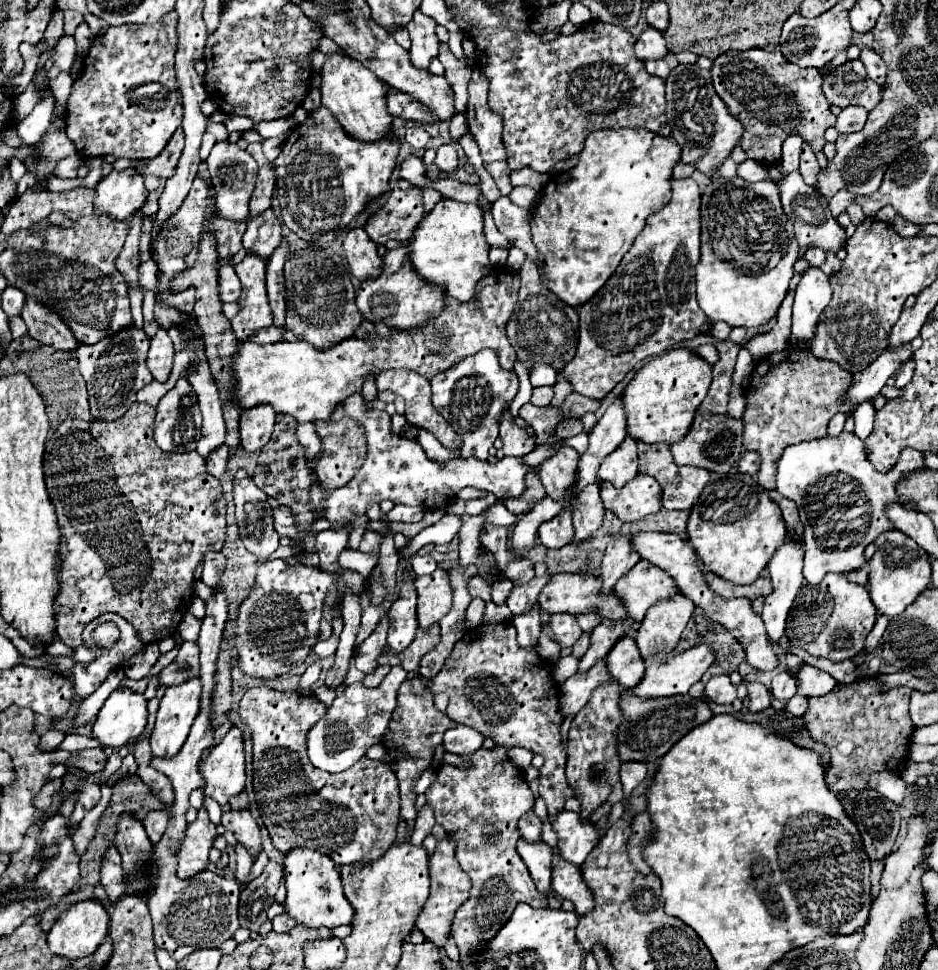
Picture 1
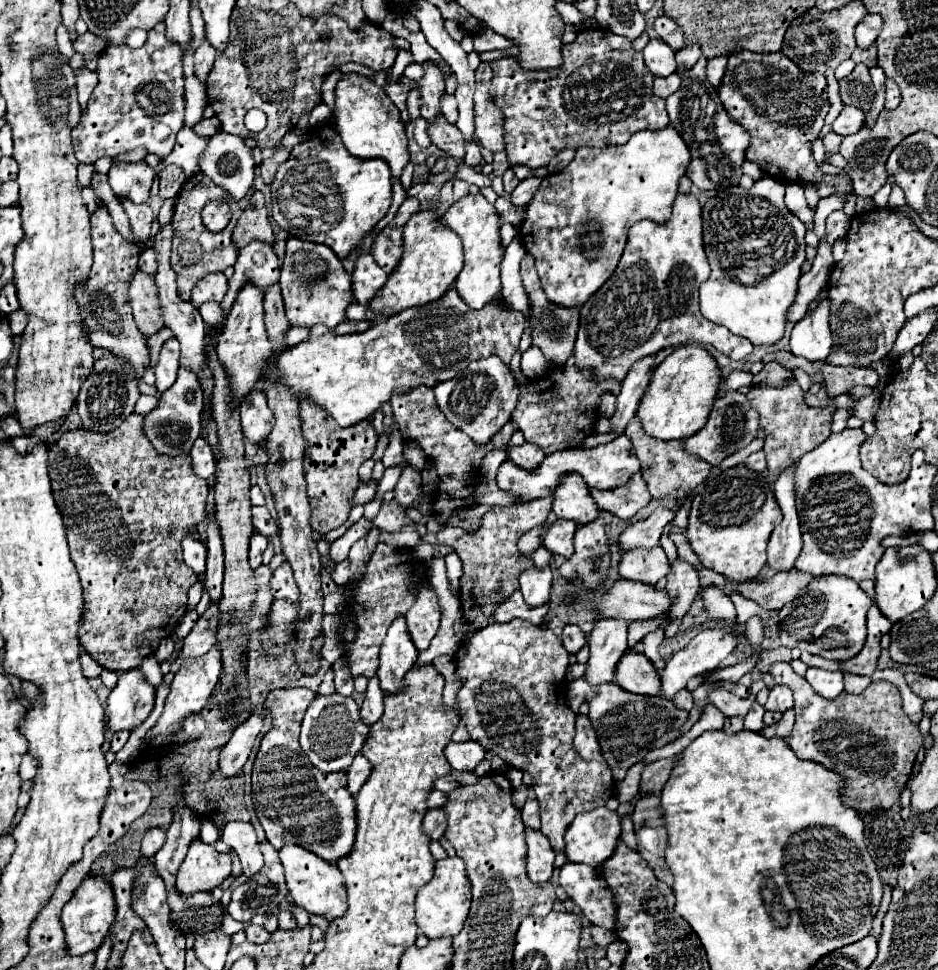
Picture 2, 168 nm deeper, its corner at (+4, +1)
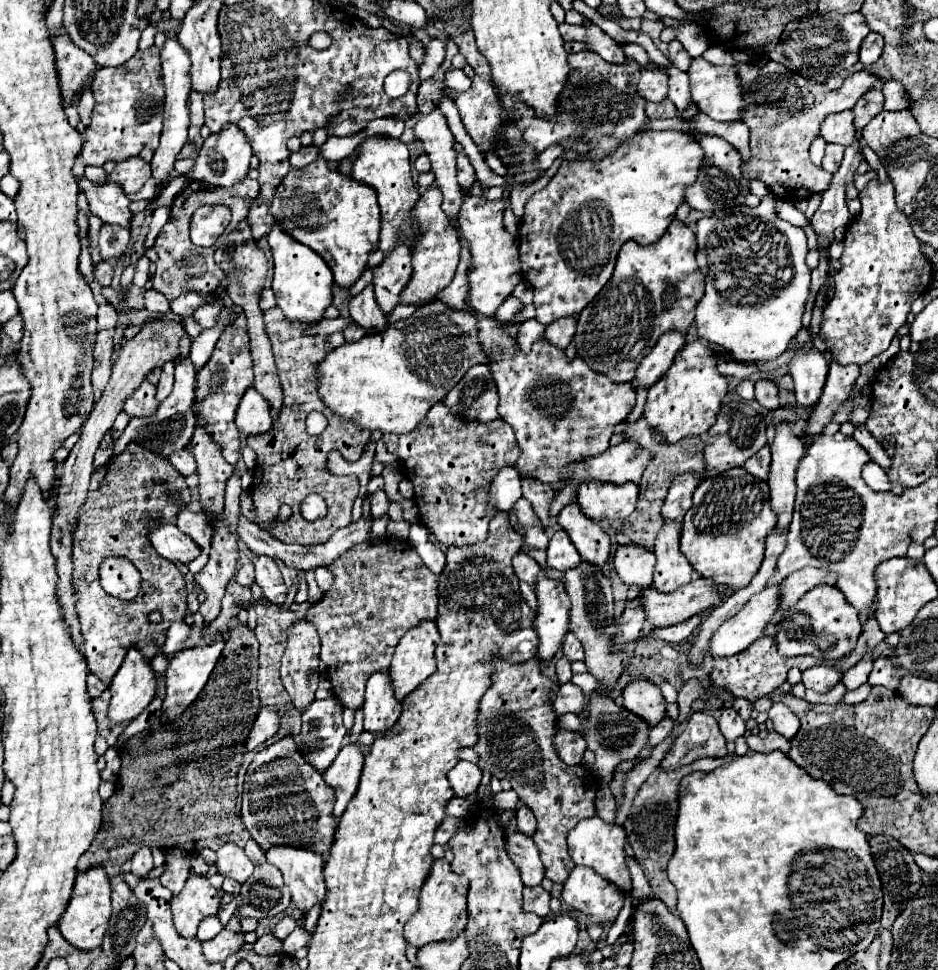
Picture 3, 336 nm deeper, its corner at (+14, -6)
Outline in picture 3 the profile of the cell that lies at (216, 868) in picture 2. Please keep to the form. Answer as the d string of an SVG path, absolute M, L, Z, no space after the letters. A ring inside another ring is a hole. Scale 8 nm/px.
M192 877L186 881L180 895L172 897L172 917L180 937L194 939L198 925L208 915L218 915L222 899L206 877Z

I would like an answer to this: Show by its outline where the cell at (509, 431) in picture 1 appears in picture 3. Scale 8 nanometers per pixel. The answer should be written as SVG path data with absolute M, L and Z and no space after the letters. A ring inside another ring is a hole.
M522 479L522 493L530 501L534 513L540 519L542 529L550 527L550 505L554 501L554 489L550 485L540 483L538 479Z

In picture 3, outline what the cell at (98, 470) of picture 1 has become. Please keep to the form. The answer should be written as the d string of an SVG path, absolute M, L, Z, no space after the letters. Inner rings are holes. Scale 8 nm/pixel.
M130 443L122 455L116 459L110 459L106 467L100 467L92 475L90 489L96 489L104 495L92 495L88 503L82 509L84 515L84 527L78 527L74 533L74 549L72 549L72 561L74 561L74 591L76 591L76 609L80 617L80 627L84 633L84 657L88 663L88 671L96 675L102 683L110 685L112 677L120 669L126 651L130 645L148 645L156 637L156 647L160 649L166 639L166 631L174 621L182 621L186 615L188 605L188 591L186 581L178 567L164 557L160 557L148 543L148 531L150 531L150 519L164 511L164 523L176 523L178 503L174 503L164 489L176 487L180 489L180 499L184 503L190 503L190 491L184 483L184 477L168 465L162 457L144 451L140 445ZM112 465L118 465L118 471L122 471L120 477L126 481L126 489L112 489L108 487L110 477L108 469ZM110 557L126 557L134 563L134 567L142 575L142 589L132 601L120 601L104 593L98 579L98 567L100 563ZM152 611L160 611L164 621L158 625L148 623L148 615Z

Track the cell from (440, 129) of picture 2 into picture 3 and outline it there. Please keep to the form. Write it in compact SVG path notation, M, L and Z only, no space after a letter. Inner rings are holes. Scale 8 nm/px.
M458 153L458 181L464 189L464 193L468 195L472 185L476 183L476 175L474 175L474 167L470 165L468 157L464 153Z

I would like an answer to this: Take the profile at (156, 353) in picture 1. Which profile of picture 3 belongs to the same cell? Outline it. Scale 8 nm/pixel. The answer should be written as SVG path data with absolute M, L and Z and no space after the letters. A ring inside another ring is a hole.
M166 362L166 365L161 368L161 373L162 377L160 377L160 383L158 383L158 393L156 393L158 401L164 401L172 393L172 385L174 385L174 362Z

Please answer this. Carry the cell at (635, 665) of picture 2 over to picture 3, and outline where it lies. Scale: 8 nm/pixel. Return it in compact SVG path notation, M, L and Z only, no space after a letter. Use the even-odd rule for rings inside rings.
M632 681L622 693L622 701L630 713L644 719L650 727L656 727L666 717L666 701L652 681Z

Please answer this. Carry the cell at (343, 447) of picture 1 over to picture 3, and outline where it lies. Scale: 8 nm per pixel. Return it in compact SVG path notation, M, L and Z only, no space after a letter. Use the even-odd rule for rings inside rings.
M274 307L270 311L264 311L264 323L268 337L272 341L272 351L276 357L276 367L278 367L278 377L282 385L282 411L276 417L274 425L270 431L260 433L260 435L250 435L246 443L256 451L258 461L254 469L254 479L250 485L250 497L254 503L254 523L268 531L274 539L284 541L284 543L302 543L302 545L312 545L312 541L328 541L336 529L342 529L352 523L352 505L358 497L358 477L348 475L348 477L338 477L328 473L326 469L326 457L332 449L338 449L344 459L348 461L358 461L366 443L370 441L368 429L362 429L354 425L352 421L344 421L342 417L336 417L332 413L320 393L318 393L318 365L324 361L328 351L332 347L328 345L328 337L314 337L308 335L306 331L314 323L298 323L298 321L288 321L282 313L280 307ZM312 411L320 411L326 415L330 421L328 427L320 435L308 435L306 433L306 415ZM308 493L320 493L326 503L328 503L328 517L320 521L304 521L300 517L300 501ZM280 505L290 505L292 507L292 517L290 521L282 523L276 521Z

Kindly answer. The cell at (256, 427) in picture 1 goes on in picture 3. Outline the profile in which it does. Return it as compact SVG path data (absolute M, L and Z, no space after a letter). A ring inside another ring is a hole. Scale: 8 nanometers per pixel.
M250 387L236 413L236 425L244 435L258 435L272 427L272 415L270 415L270 403L254 389Z

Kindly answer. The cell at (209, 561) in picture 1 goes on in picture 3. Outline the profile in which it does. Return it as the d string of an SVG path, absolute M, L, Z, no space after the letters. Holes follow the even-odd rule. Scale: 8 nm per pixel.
M164 523L152 529L148 533L148 541L158 555L162 555L168 561L180 561L182 565L188 565L200 555L200 547L174 523Z

